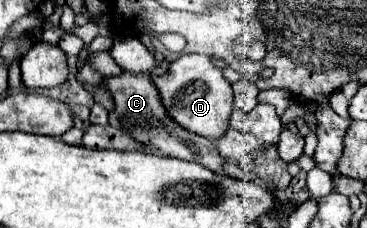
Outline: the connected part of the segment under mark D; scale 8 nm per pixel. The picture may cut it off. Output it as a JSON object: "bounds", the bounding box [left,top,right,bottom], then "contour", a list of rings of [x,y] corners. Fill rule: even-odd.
{"bounds":[155,54,233,140],"contour":[[[183,54],[171,62],[167,74],[155,76],[155,84],[161,92],[161,98],[165,100],[165,108],[169,108],[169,116],[173,116],[181,126],[193,130],[195,134],[215,140],[229,126],[229,116],[233,112],[231,84],[223,78],[223,72],[209,56]]]}

